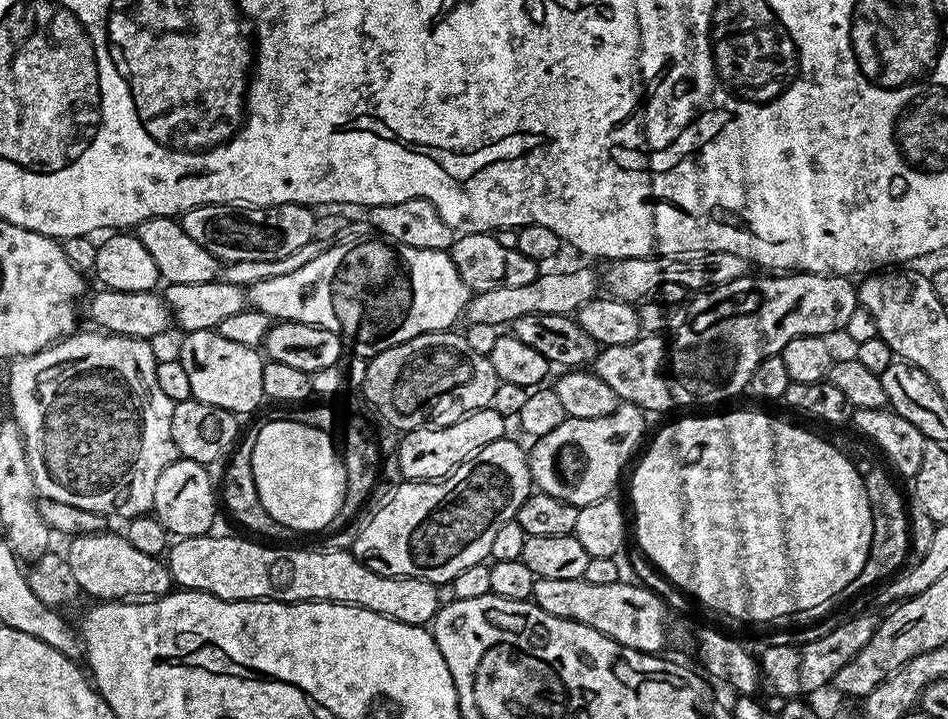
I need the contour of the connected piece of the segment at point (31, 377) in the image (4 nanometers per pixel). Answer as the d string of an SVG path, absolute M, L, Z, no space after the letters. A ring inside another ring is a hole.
M77 330L70 336L57 340L48 348L36 352L32 356L16 358L11 361L12 369L8 372L8 390L12 398L12 416L22 430L22 438L26 442L26 454L30 458L30 470L34 474L36 491L45 500L67 502L70 506L88 508L91 512L113 514L117 512L123 518L146 516L154 506L154 486L158 486L158 478L166 466L170 466L178 458L172 435L170 434L170 418L173 403L166 398L165 392L158 387L156 366L158 356L152 353L152 344L147 340L134 340L131 336L113 336L103 330L83 332Z

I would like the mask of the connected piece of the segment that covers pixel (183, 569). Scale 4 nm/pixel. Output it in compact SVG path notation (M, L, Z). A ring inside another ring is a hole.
M182 536L169 547L166 563L173 581L181 589L209 592L223 600L280 600L283 604L301 604L304 600L328 600L332 604L353 604L407 624L431 625L442 607L437 585L409 576L383 576L370 570L351 551L323 552L320 548L271 548L271 543L243 540L240 536Z

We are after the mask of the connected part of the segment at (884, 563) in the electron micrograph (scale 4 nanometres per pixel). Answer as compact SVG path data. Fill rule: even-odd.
M880 468L865 471L863 477L872 515L872 537L866 566L862 566L862 574L858 574L856 579L857 589L868 588L871 584L879 585L885 578L901 571L906 564L904 559L909 559L910 556L909 505L906 503L906 496L900 493L899 486Z

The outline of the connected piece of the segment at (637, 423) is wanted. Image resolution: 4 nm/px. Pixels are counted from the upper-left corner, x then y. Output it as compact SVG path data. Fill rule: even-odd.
M621 403L612 414L605 417L578 418L569 416L550 434L535 437L533 448L528 452L528 465L532 475L532 483L539 491L550 494L550 498L562 498L562 502L570 502L575 508L590 506L590 502L607 500L613 495L616 483L628 464L632 455L637 455L636 447L644 436L644 419L646 413L637 404Z

